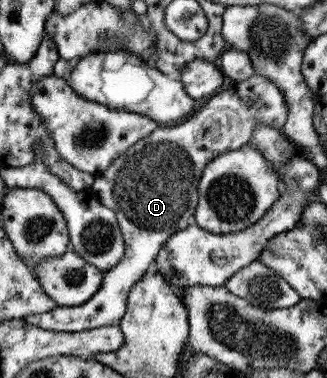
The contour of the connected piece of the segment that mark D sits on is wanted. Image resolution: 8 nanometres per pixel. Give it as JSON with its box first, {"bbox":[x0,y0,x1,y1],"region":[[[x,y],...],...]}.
{"bbox":[24,75,286,332],"region":[[[253,75],[244,79],[243,81],[238,82],[228,82],[223,89],[211,96],[211,98],[203,104],[192,116],[189,116],[184,122],[177,126],[155,128],[147,137],[140,139],[137,143],[134,143],[129,149],[126,149],[117,159],[114,159],[105,169],[105,171],[100,172],[97,175],[94,175],[93,183],[90,187],[97,199],[105,206],[113,211],[114,216],[116,217],[116,222],[118,223],[123,241],[124,241],[124,254],[122,258],[113,266],[110,267],[107,271],[103,271],[101,283],[99,289],[95,294],[92,295],[85,303],[73,307],[65,306],[55,306],[51,311],[46,311],[45,313],[39,313],[35,315],[28,315],[24,318],[24,323],[27,323],[27,326],[34,325],[35,327],[45,328],[47,331],[64,331],[64,332],[80,332],[83,330],[95,329],[103,326],[111,326],[111,321],[115,319],[120,319],[120,317],[125,313],[126,308],[126,293],[129,293],[130,287],[133,287],[133,284],[138,281],[138,279],[150,268],[152,268],[152,261],[156,259],[159,248],[161,244],[171,235],[173,235],[177,230],[183,229],[187,226],[187,219],[192,217],[193,210],[197,205],[197,182],[201,178],[201,173],[205,164],[216,155],[223,154],[227,151],[233,151],[239,149],[243,144],[247,144],[249,138],[252,134],[253,126],[259,122],[264,123],[268,126],[273,126],[278,130],[281,129],[284,121],[286,120],[286,105],[284,104],[284,99],[282,93],[279,91],[279,88],[262,75]]]}

